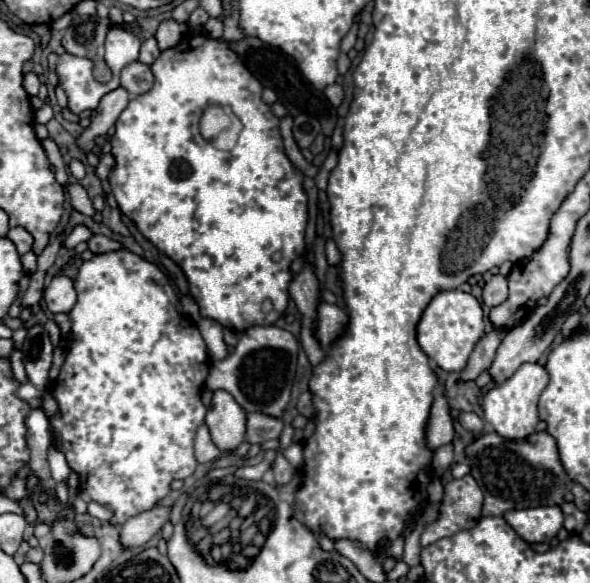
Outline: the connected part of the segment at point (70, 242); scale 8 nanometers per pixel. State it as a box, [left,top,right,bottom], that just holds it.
[65,224,93,248]

